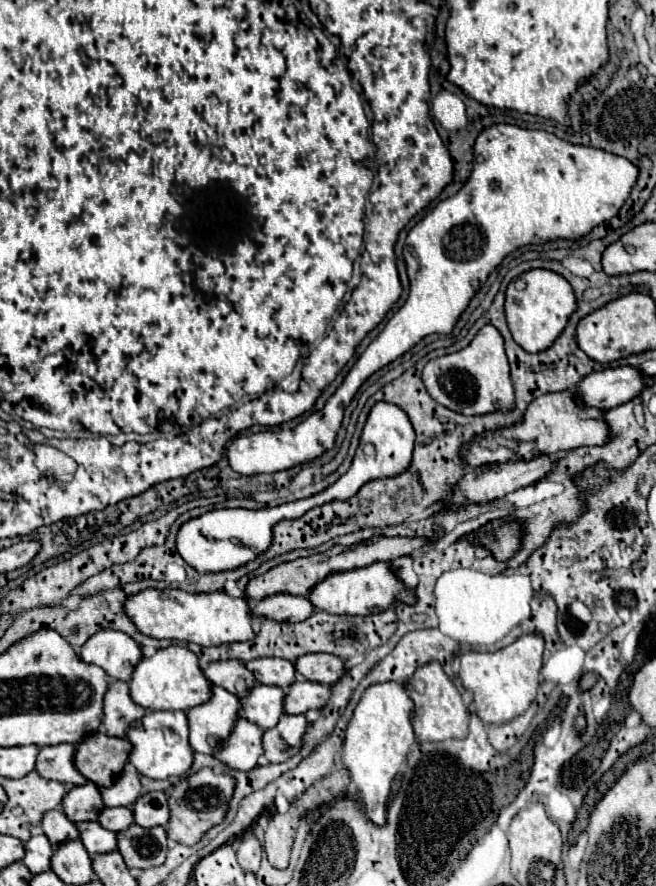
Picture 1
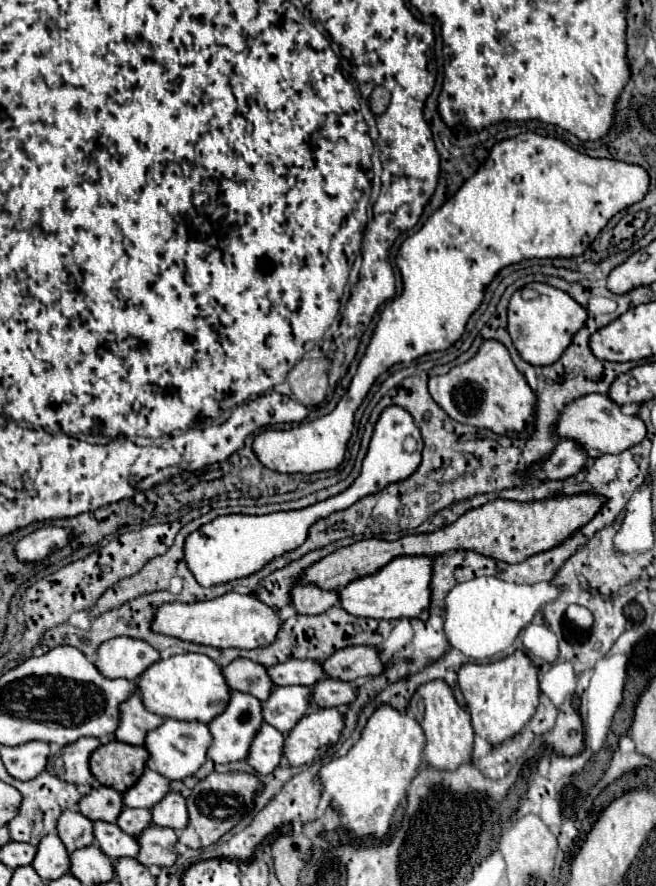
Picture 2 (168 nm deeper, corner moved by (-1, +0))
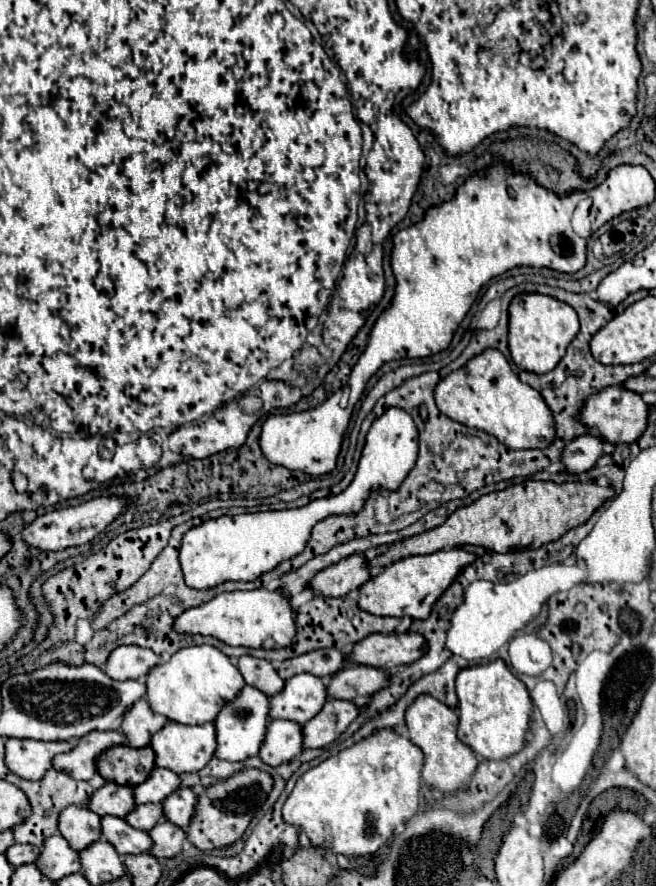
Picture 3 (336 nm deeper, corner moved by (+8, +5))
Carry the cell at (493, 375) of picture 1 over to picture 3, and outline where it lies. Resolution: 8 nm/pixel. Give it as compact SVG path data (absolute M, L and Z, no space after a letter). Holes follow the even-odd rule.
M486 350L480 356L468 360L468 364L448 374L434 390L436 406L448 418L488 432L512 450L548 448L556 436L554 416L542 396L524 384L510 368L506 358L498 350Z

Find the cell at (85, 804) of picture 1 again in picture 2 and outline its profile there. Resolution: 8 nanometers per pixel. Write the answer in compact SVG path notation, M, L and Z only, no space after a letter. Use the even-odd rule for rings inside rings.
M105 785L93 787L87 795L79 799L79 811L91 821L115 823L121 809L121 793Z

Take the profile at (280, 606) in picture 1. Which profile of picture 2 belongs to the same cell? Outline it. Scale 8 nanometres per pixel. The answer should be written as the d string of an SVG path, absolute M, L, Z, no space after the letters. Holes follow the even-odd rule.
M295 585L291 589L291 605L299 615L319 615L325 613L339 601L335 591L323 591L315 585Z

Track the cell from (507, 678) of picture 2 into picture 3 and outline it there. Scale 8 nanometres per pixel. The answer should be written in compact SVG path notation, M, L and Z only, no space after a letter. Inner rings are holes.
M502 660L486 666L464 668L456 676L458 694L458 738L486 760L506 760L526 744L526 732L532 716L532 700L526 686L510 672Z

